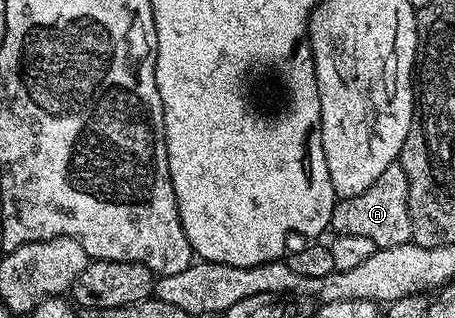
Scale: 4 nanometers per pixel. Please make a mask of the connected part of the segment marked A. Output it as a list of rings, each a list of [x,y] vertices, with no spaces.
[[[397,163],[386,167],[386,171],[382,171],[382,175],[378,175],[378,179],[373,185],[366,187],[366,191],[362,191],[362,195],[357,197],[342,197],[337,200],[332,212],[331,232],[334,231],[333,234],[336,235],[363,235],[365,239],[370,239],[370,243],[374,243],[377,249],[407,245],[412,240],[409,195],[410,187],[406,179],[406,171],[402,166]]]

